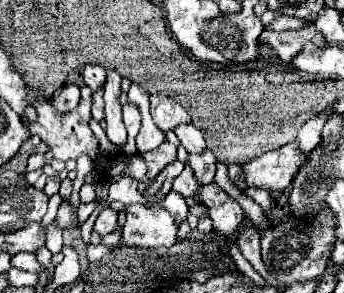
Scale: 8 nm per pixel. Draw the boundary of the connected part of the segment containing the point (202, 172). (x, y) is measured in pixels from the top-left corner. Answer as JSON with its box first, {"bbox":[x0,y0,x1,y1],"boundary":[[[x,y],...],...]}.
{"bbox":[189,150,217,184],"boundary":[[[205,150],[201,156],[189,156],[189,166],[201,184],[211,184],[217,170],[217,158],[211,150]]]}

